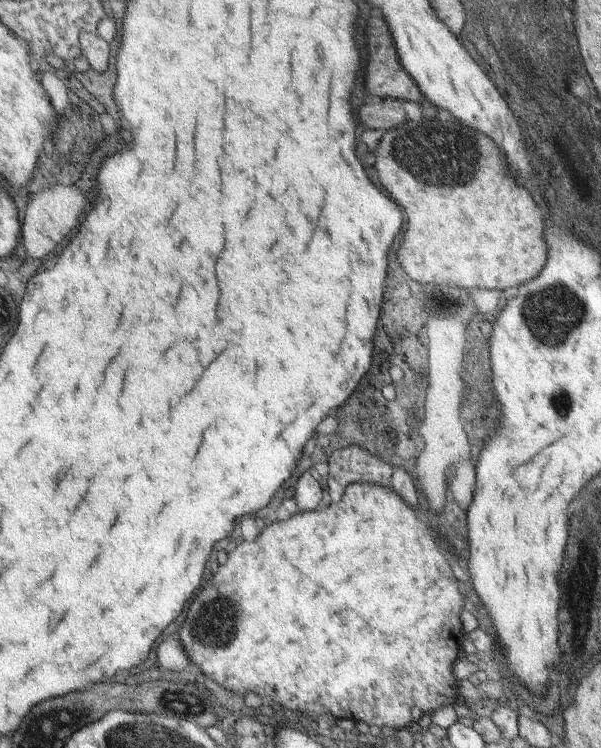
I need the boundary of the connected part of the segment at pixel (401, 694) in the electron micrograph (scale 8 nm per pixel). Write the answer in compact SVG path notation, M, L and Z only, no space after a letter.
M368 483L348 485L342 501L332 503L330 508L322 506L322 510L299 511L287 517L276 518L270 528L262 530L262 534L254 542L244 542L240 546L242 560L238 564L238 590L228 590L228 602L234 602L236 610L236 634L224 646L202 646L202 644L186 644L182 640L183 651L201 672L215 684L244 696L246 692L256 692L263 702L278 708L280 711L298 712L303 716L310 713L314 716L333 716L336 718L352 718L363 724L391 726L394 729L403 729L418 720L424 714L438 711L448 703L458 700L456 692L456 678L452 674L452 664L458 656L460 644L464 640L463 628L460 624L462 612L462 594L454 582L448 582L452 570L444 566L444 556L438 550L438 544L426 534L426 526L416 516L416 510L394 488Z

